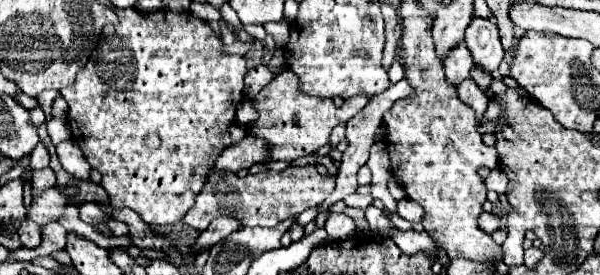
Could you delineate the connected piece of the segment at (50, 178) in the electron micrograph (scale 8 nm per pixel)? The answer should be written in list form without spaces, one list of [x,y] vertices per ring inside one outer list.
[[[45,167],[43,171],[33,171],[33,183],[31,187],[35,191],[45,191],[49,187],[55,187],[55,173],[51,167]]]

